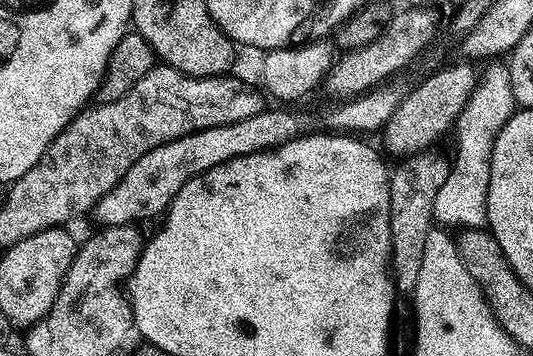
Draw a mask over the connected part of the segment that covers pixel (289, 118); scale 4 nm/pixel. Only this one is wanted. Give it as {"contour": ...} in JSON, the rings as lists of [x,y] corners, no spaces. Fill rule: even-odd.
{"contour":[[[377,86],[366,92],[343,100],[339,106],[333,107],[327,114],[316,122],[313,118],[296,118],[292,109],[266,108],[259,112],[259,116],[251,116],[247,120],[239,120],[239,124],[227,124],[219,128],[207,128],[187,136],[179,136],[179,140],[163,144],[159,148],[151,148],[93,206],[91,218],[98,223],[98,227],[128,226],[140,222],[143,218],[153,218],[164,215],[169,206],[175,200],[175,196],[195,176],[199,176],[204,170],[215,168],[219,164],[231,161],[232,158],[254,154],[260,150],[274,150],[282,146],[292,138],[304,135],[306,132],[374,132],[384,129],[391,113],[401,102],[402,93],[388,86]]]}

